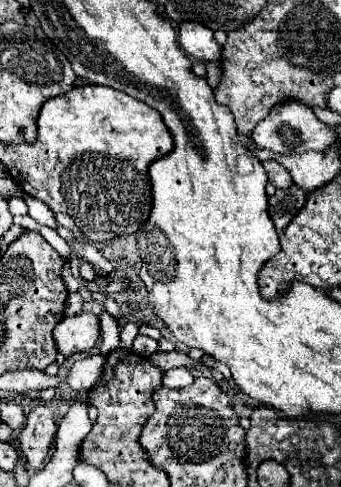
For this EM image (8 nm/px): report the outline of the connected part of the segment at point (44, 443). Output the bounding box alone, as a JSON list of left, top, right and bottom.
[17,404,57,470]

